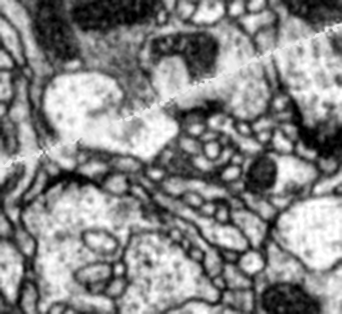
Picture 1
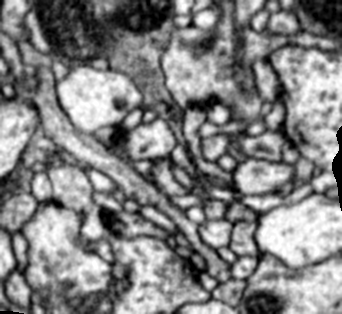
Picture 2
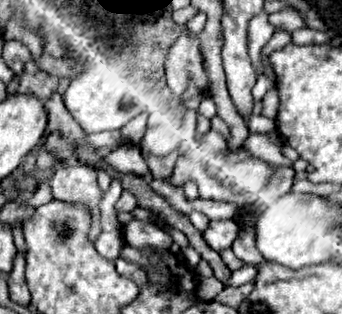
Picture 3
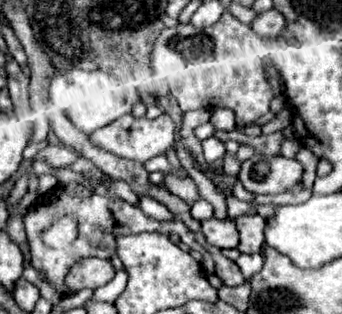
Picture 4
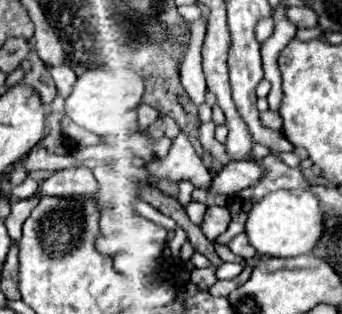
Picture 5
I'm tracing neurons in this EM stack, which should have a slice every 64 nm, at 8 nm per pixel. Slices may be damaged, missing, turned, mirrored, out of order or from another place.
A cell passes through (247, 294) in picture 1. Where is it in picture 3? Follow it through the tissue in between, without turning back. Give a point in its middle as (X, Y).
(231, 297)

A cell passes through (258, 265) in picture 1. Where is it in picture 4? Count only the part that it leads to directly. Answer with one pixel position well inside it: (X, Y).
(250, 263)

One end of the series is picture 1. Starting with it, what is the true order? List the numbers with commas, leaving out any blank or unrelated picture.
1, 4, 2, 3, 5

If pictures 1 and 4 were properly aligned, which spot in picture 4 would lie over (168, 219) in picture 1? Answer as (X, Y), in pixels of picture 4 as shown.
(166, 219)

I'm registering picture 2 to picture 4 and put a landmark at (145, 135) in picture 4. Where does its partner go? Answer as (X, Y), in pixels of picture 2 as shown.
(141, 137)

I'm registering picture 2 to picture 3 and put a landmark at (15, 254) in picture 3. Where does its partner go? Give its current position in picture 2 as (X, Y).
(11, 250)

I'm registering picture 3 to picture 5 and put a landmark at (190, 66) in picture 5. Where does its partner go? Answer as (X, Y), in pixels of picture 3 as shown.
(186, 68)

